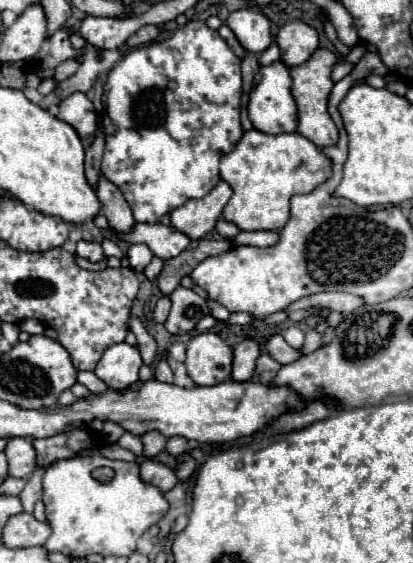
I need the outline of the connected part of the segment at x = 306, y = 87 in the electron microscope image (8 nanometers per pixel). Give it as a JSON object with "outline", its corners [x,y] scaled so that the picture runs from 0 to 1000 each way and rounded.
{"outline":[[[768,87],[753,105],[738,112],[738,115],[724,115],[724,119],[705,119],[705,137],[709,137],[709,172],[714,172],[714,183],[719,183],[719,204],[724,204],[724,222],[719,222],[719,236],[729,236],[734,243],[753,247],[768,261],[797,261],[797,258],[811,258],[821,240],[816,240],[816,226],[806,218],[806,211],[797,208],[797,197],[792,197],[792,179],[797,179],[797,165],[801,165],[801,155],[806,155],[806,144],[801,144],[801,126],[806,119],[816,115],[816,98],[797,87]]]}

